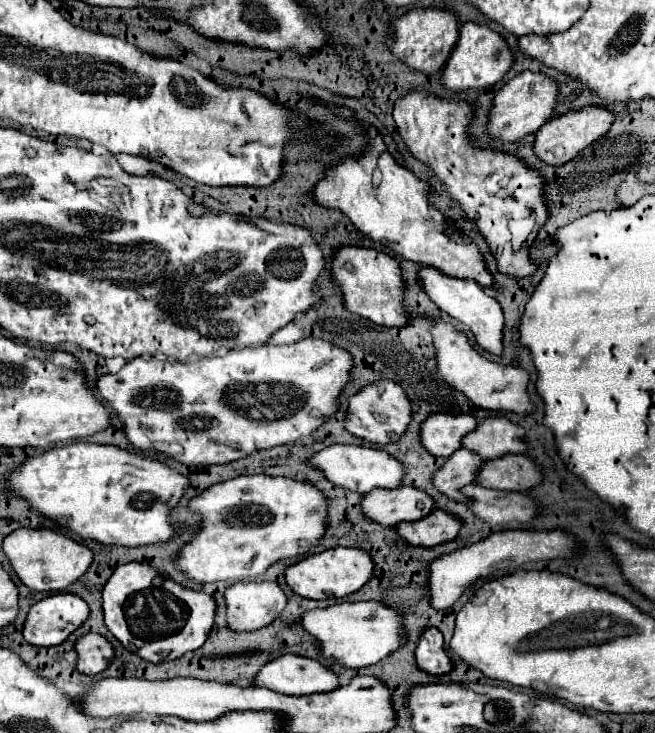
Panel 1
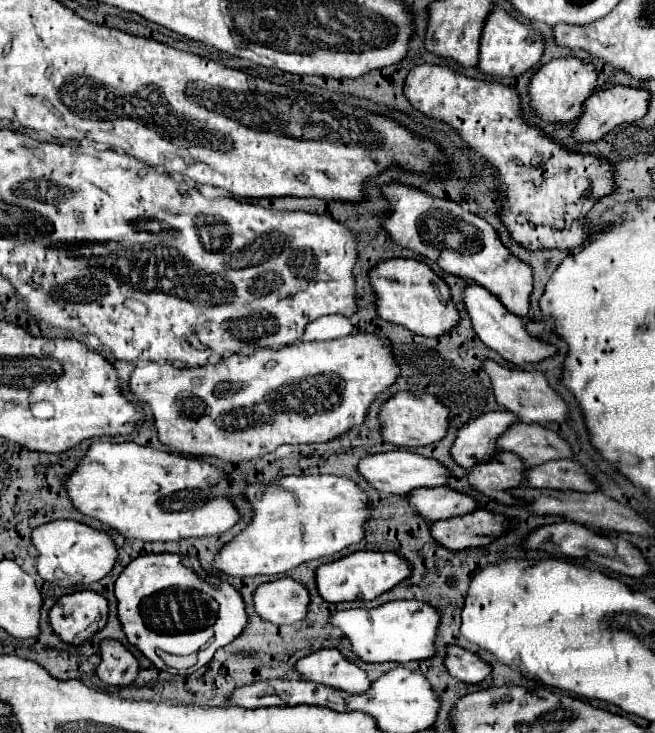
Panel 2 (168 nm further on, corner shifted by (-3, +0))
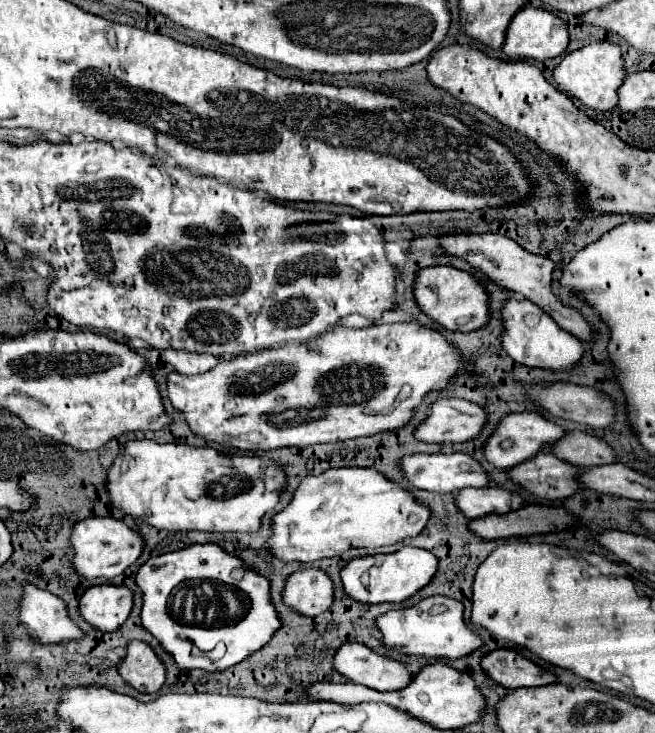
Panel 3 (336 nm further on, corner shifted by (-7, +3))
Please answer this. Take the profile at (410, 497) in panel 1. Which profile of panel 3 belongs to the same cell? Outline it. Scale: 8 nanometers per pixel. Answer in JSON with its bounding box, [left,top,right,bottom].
[455,487,523,519]

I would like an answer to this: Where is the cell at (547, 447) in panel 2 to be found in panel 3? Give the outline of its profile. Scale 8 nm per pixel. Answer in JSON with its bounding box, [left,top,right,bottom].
[547,431,617,467]

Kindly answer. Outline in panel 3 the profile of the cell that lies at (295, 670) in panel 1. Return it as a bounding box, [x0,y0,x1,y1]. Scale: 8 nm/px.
[333,643,411,691]

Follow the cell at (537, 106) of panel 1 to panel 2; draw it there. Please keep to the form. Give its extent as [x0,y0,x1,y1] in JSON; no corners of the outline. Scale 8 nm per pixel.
[529,56,597,122]

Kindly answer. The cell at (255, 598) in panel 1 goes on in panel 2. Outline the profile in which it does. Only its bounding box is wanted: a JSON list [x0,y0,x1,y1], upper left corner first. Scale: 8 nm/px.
[253,578,311,624]

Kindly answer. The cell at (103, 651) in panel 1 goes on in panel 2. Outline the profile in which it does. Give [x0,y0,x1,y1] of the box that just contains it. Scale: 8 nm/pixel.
[97,642,139,686]

